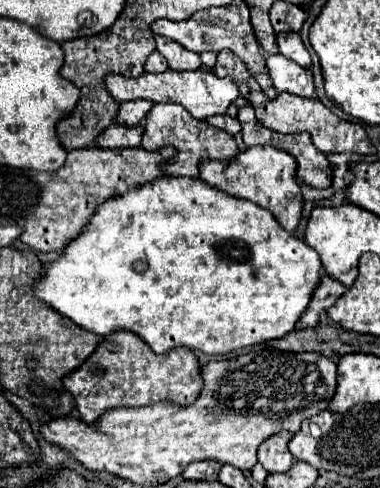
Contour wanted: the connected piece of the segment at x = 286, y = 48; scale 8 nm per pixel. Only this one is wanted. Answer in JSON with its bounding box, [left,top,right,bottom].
[277,32,311,68]

